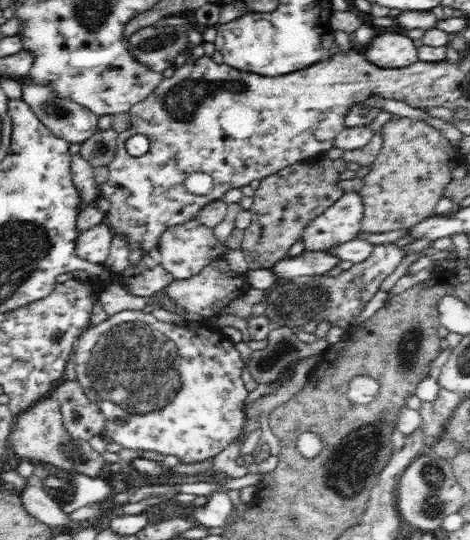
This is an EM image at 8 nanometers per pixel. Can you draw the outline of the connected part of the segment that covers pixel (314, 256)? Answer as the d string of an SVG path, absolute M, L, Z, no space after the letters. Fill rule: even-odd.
M304 251L300 255L289 256L278 260L270 267L274 278L278 280L293 280L299 276L315 276L327 274L331 268L339 264L334 256L329 256L326 251Z

